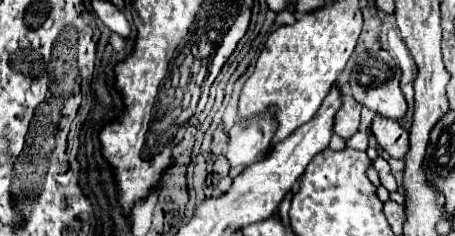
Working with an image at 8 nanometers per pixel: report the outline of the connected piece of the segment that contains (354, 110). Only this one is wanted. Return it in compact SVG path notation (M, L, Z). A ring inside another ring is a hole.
M341 93L341 107L333 119L333 133L343 139L351 137L359 127L359 119L361 119L361 105L355 103L355 99L351 99L349 93Z

